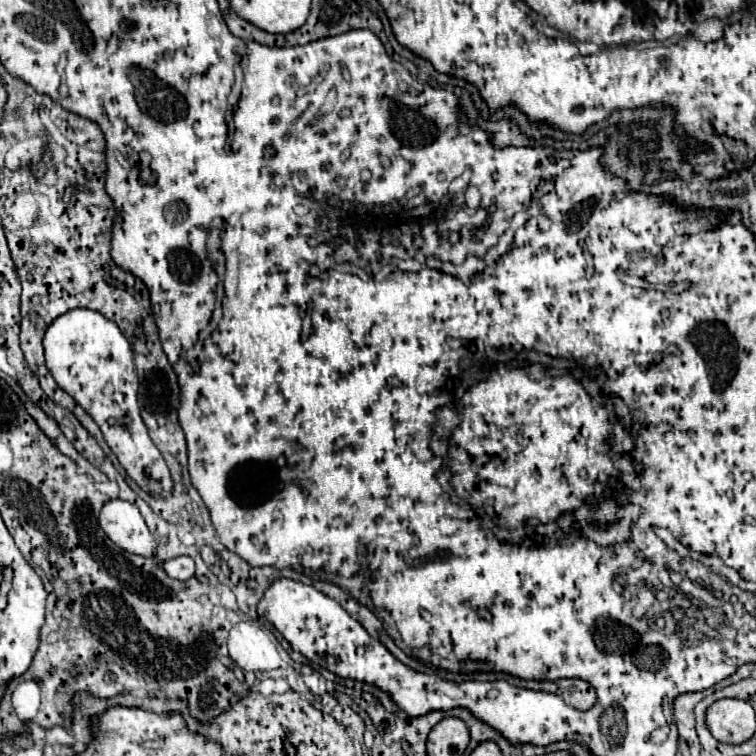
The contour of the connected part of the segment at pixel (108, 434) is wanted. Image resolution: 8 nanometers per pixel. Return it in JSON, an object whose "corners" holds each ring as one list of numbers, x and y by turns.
{"corners":[[75,308,53,320,45,332,43,346,47,368,51,370,55,382,97,422,105,442,135,484,149,494,169,496,173,480,161,452,149,440,147,426,141,420,133,352,121,330,95,310]]}

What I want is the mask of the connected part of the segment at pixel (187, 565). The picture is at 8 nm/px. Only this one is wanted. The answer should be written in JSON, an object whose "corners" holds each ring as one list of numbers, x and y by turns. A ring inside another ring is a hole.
{"corners":[[179,556,163,564,165,572,177,580,189,580,195,572,195,562,191,556]]}

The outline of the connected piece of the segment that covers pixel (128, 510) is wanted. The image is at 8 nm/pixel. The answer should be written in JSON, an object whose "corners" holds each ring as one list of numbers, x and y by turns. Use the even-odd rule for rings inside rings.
{"corners":[[121,498,107,502,99,514,99,526,119,548,141,556,155,554,155,540,135,504]]}

